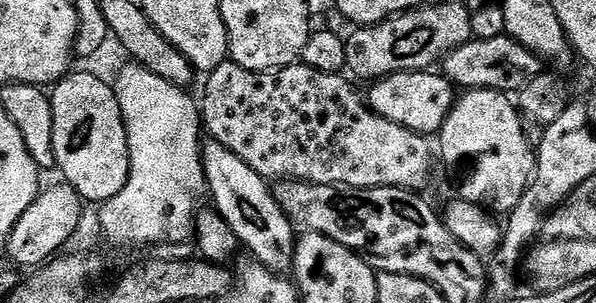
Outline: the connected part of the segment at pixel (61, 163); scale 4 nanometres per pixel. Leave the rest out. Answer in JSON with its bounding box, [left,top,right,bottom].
[51,71,130,204]

